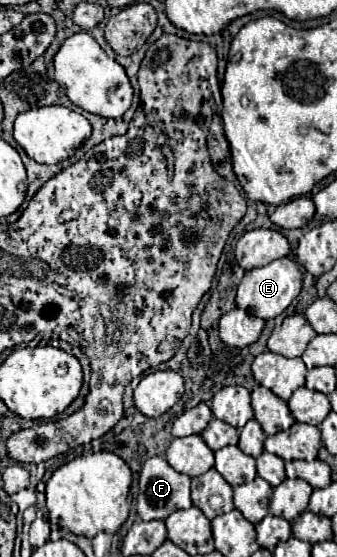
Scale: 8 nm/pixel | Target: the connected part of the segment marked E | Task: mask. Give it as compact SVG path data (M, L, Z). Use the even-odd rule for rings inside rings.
M279 258L279 260L273 260L271 264L263 266L263 268L255 268L255 270L249 270L239 288L237 288L237 306L247 310L249 314L255 314L263 320L269 320L269 318L275 318L277 314L281 314L301 292L301 282L303 282L303 274L299 270L299 266L289 258Z

